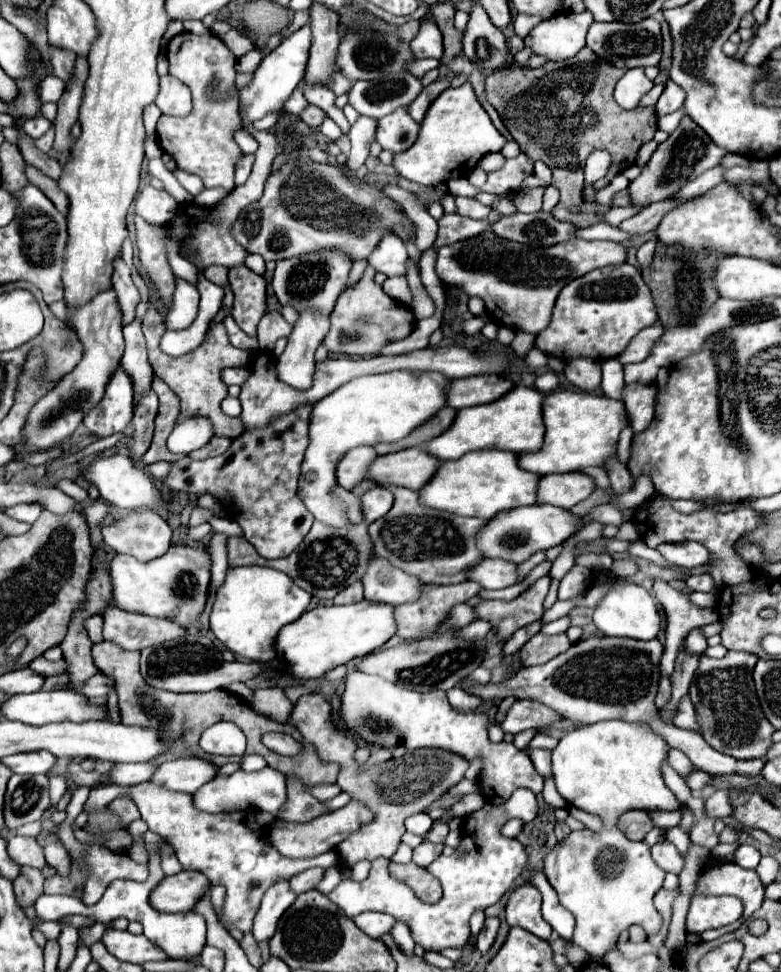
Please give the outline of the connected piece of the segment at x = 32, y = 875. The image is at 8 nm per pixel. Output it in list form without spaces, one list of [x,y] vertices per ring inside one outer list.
[[[22,867],[20,877],[14,881],[14,895],[16,903],[24,909],[36,903],[36,899],[42,895],[42,883],[44,875],[40,869],[34,867]]]

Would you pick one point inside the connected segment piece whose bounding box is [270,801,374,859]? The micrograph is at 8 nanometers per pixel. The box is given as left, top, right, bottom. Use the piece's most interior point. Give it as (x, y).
(325, 833)

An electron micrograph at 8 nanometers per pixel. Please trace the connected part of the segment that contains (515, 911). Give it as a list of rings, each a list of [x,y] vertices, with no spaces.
[[[524,883],[510,893],[506,903],[506,921],[512,927],[524,927],[540,939],[550,939],[552,929],[540,913],[540,893],[534,885]]]

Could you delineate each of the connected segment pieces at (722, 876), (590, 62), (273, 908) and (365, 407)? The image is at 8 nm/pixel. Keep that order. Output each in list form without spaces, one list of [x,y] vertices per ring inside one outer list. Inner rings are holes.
[[[714,863],[712,867],[702,869],[700,879],[696,883],[696,891],[698,889],[710,895],[734,895],[742,899],[744,905],[742,917],[732,925],[704,931],[701,940],[706,942],[738,929],[764,901],[764,885],[760,883],[758,873],[752,869],[744,869],[736,863]]]
[[[584,47],[572,59],[560,63],[550,61],[538,69],[518,67],[512,63],[506,67],[506,77],[490,77],[490,85],[486,87],[488,101],[500,113],[522,153],[526,153],[532,163],[542,161],[552,169],[552,185],[560,189],[560,203],[554,207],[552,215],[560,221],[574,223],[576,227],[598,223],[598,213],[606,211],[606,207],[586,205],[582,201],[584,163],[588,155],[596,149],[606,149],[612,155],[614,171],[594,183],[594,187],[600,189],[608,185],[614,175],[634,163],[640,145],[650,141],[658,129],[654,107],[636,107],[626,111],[614,101],[612,89],[622,73],[626,73],[626,69],[602,61],[592,49]],[[572,205],[580,205],[584,213],[568,213]]]
[[[288,879],[276,881],[266,891],[266,895],[262,899],[262,905],[260,905],[260,909],[256,913],[256,919],[254,919],[252,935],[254,935],[256,941],[264,941],[264,939],[270,939],[274,935],[278,919],[296,901],[296,897],[298,895],[290,889]]]
[[[390,371],[382,375],[364,375],[348,381],[322,401],[314,405],[312,417],[310,417],[310,445],[306,449],[306,457],[302,463],[302,475],[300,475],[300,497],[306,503],[306,507],[312,511],[312,515],[330,527],[342,527],[350,525],[350,519],[346,517],[346,505],[340,497],[332,495],[332,489],[338,485],[336,481],[336,467],[338,461],[354,447],[360,445],[376,445],[376,443],[394,443],[402,437],[410,435],[416,425],[422,425],[422,421],[428,421],[438,413],[438,409],[446,407],[446,389],[450,385],[448,377],[442,377],[440,373],[410,373],[410,371]]]

